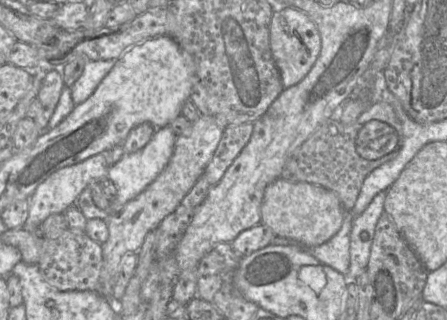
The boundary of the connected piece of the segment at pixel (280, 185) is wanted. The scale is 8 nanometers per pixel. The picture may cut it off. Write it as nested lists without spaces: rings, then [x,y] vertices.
[[[279,177],[265,189],[261,223],[268,226],[275,236],[291,238],[308,246],[318,246],[340,230],[344,211],[339,197],[332,190],[308,182],[290,182]]]

